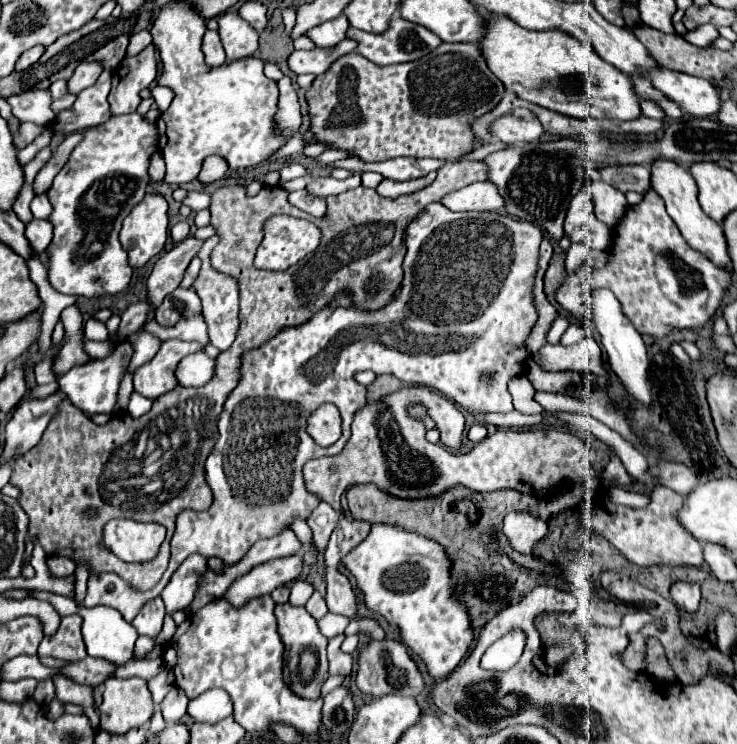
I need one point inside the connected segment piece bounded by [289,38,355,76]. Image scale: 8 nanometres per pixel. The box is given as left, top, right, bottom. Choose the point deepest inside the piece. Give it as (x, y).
(317, 61)

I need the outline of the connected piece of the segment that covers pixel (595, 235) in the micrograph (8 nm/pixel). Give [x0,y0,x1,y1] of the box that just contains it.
[565,190,613,250]

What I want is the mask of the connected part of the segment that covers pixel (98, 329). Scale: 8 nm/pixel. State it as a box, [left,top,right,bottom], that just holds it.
[85,318,109,340]

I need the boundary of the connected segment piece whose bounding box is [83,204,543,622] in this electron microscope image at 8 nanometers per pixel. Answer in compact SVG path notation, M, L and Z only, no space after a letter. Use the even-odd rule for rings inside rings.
M429 204L417 218L415 218L415 224L409 224L407 228L407 256L405 256L405 262L403 262L403 268L405 268L405 280L403 280L403 288L399 292L399 296L395 296L395 300L389 304L389 308L381 308L379 312L363 312L363 310L357 310L349 296L337 296L327 308L323 308L319 314L313 316L313 320L309 320L307 324L303 326L297 326L297 328L287 328L287 330L281 330L275 338L271 338L267 342L267 346L261 346L257 350L251 350L245 354L243 358L243 366L241 366L241 382L239 386L231 392L231 396L227 398L225 402L225 408L219 416L219 440L211 452L211 456L207 458L205 462L205 478L207 478L207 484L209 488L213 490L213 504L211 508L203 512L195 512L193 510L184 510L183 514L179 514L177 518L177 528L175 528L175 534L171 538L171 558L169 558L169 566L163 574L163 580L159 580L159 584L143 594L139 594L133 586L127 584L127 580L123 580L121 576L113 574L113 572L97 572L93 576L89 576L89 582L87 582L87 594L85 594L85 600L83 600L83 606L87 608L93 608L93 606L99 606L99 604L105 604L105 606L111 606L115 610L121 612L121 616L131 622L135 618L135 614L139 612L139 608L161 594L161 590L167 586L171 574L177 570L177 566L191 554L201 554L201 556L219 556L225 564L235 564L235 560L239 560L243 556L243 552L247 552L247 548L251 548L251 544L255 544L259 538L271 538L271 536L277 536L281 534L283 530L289 530L291 528L291 522L295 518L303 518L307 520L311 516L311 512L315 510L315 506L319 504L319 498L309 494L305 490L305 484L303 484L303 466L307 460L311 458L319 458L319 456L333 456L333 454L339 454L341 448L345 446L347 438L349 438L349 428L351 428L351 420L353 420L353 414L355 414L355 408L359 408L361 404L367 402L367 388L366 386L359 386L355 382L355 374L361 372L361 370L373 370L375 374L395 374L399 380L407 382L407 384L423 384L423 386L429 386L429 388L435 388L439 390L441 394L445 394L449 400L457 402L459 406L463 406L467 412L471 414L489 414L489 412L511 412L513 410L513 404L511 404L511 394L507 392L507 382L511 378L517 378L525 372L525 362L531 358L531 350L527 348L527 338L537 322L537 308L533 304L533 282L535 282L535 272L537 272L537 262L539 262L539 244L541 244L541 236L543 232L531 224L531 222L521 222L521 220L515 220L515 218L509 218L509 216L501 216L497 212L453 212L449 208L445 208L443 204ZM483 370L493 370L497 374L497 380L493 382L493 386L483 386L481 380L479 380L479 374ZM321 404L335 404L339 408L339 414L341 414L341 438L323 448L319 444L315 444L315 440L309 436L307 432L307 420L309 416L321 406Z

